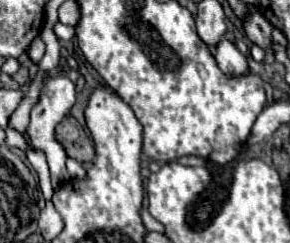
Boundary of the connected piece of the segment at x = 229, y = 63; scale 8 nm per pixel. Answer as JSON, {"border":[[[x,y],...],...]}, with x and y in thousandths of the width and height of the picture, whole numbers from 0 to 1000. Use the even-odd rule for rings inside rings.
{"border":[[[769,156],[769,165],[734,198],[734,230],[741,230],[755,280],[762,280],[776,305],[824,313],[824,305],[859,296],[852,239],[845,239],[845,230],[817,206],[817,189],[810,189],[803,173],[790,173],[783,156]]]}

